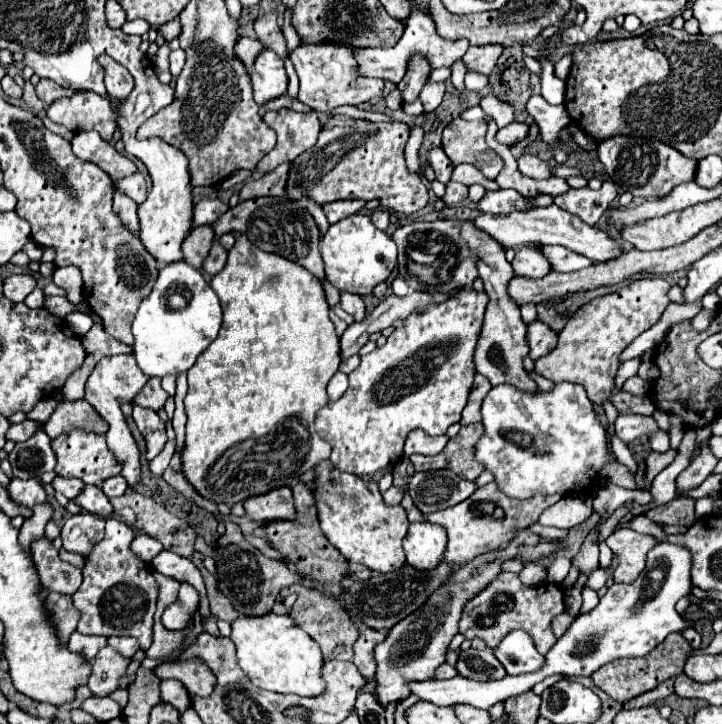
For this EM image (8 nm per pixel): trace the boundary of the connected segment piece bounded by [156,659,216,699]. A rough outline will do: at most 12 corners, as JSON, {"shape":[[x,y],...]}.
{"shape":[[202,659],[164,663],[160,679],[178,679],[190,699],[208,697],[216,677]]}

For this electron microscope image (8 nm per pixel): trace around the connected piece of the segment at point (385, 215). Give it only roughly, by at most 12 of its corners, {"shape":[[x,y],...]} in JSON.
{"shape":[[376,209],[370,219],[378,229],[388,227],[390,213]]}

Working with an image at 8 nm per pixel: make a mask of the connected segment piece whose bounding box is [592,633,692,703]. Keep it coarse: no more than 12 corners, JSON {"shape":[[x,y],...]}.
{"shape":[[680,633],[650,655],[600,667],[592,681],[626,701],[684,673],[692,651]]}

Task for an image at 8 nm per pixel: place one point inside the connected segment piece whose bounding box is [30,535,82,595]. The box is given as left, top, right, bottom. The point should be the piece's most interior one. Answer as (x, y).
(56, 575)

